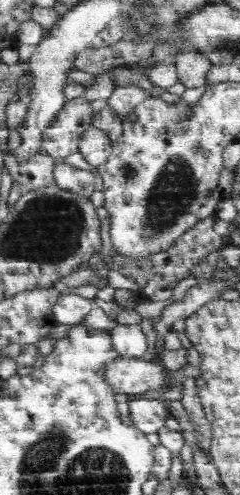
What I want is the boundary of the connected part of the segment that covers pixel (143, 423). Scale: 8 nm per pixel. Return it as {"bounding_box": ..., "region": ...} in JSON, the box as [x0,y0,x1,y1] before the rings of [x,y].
{"bounding_box":[128,396,169,434],"region":[[[137,396],[135,400],[128,401],[130,418],[133,425],[145,434],[153,434],[163,428],[165,420],[169,418],[166,401],[162,399],[147,399]]]}

